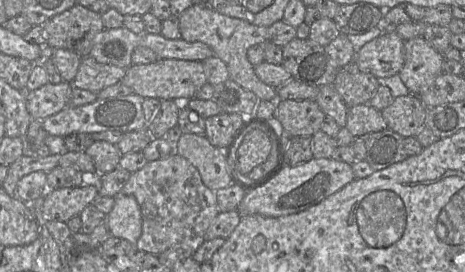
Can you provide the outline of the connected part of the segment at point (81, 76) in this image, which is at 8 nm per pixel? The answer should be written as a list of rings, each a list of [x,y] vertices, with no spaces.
[[[88,55],[82,57],[72,85],[79,89],[99,92],[108,86],[122,82],[126,72],[127,68],[99,63]]]

